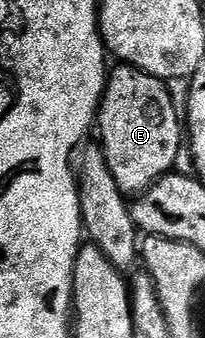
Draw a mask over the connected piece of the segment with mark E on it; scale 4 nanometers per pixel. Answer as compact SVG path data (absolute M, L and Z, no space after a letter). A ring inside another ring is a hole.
M114 67L109 69L106 78L106 89L102 95L102 107L98 109L96 128L97 131L102 131L100 147L106 155L108 170L112 170L112 178L116 178L116 186L127 197L134 198L147 192L162 176L175 171L174 163L177 162L178 155L184 152L184 124L183 121L182 124L178 121L179 109L172 106L172 98L163 81L144 74L139 68Z

